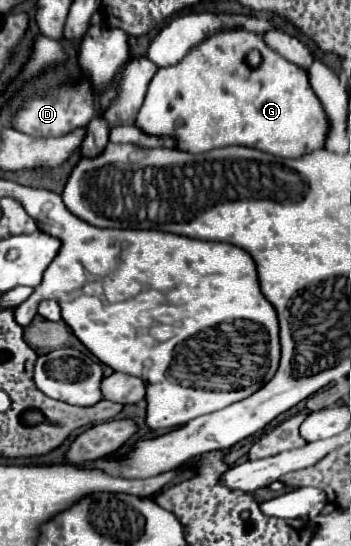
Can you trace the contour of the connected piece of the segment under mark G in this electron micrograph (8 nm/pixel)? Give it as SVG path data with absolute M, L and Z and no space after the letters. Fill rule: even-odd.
M234 28L208 36L182 62L160 68L148 86L134 126L114 128L110 142L172 148L176 140L176 148L190 154L226 146L248 146L280 158L300 158L324 148L328 130L326 110L314 90L310 90L306 70L274 52L262 34ZM248 50L260 50L262 64L258 68L250 68L244 62Z

